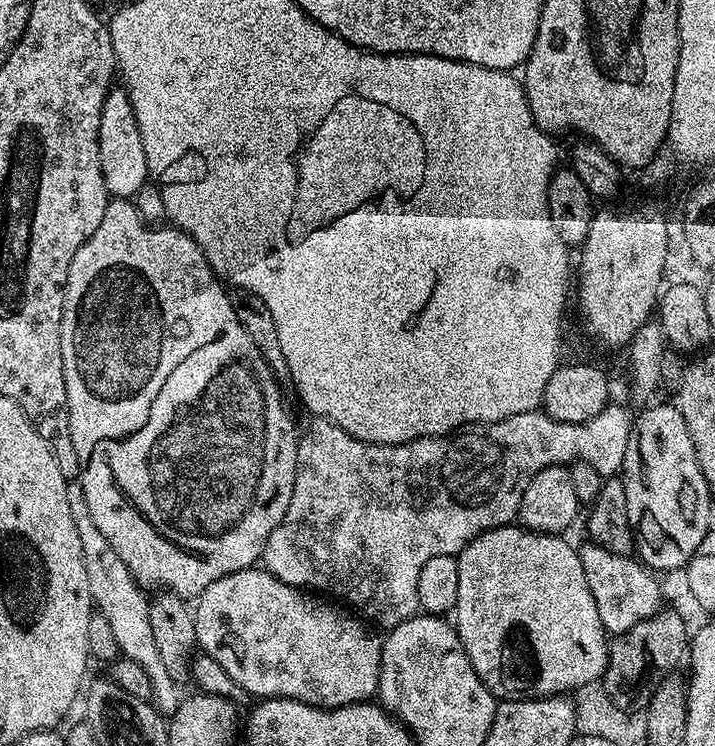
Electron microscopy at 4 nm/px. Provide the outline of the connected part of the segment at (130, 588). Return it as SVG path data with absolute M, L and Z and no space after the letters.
M79 482L69 483L66 499L70 501L70 514L74 514L74 526L78 526L78 538L82 541L86 578L90 581L95 611L110 621L110 627L114 630L114 642L118 642L120 647L120 656L126 660L136 660L138 666L146 670L152 691L150 703L161 716L169 718L175 714L182 699L181 685L174 678L170 678L166 666L162 666L162 654L158 654L154 633L150 631L149 597L144 596L145 589L137 584L122 558L118 558L114 546L110 546L102 530L94 524L94 518L90 516L90 510L86 506L86 494L82 494Z

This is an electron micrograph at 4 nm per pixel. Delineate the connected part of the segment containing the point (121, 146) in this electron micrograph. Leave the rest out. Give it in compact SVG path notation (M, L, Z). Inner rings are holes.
M123 86L108 89L98 130L98 158L102 162L102 182L106 182L109 197L135 197L139 188L149 183L146 149L142 147L142 134L138 134L138 118L134 118L134 106L130 106L128 90Z

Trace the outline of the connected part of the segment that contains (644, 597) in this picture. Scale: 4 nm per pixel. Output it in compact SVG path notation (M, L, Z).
M595 542L587 543L579 545L580 561L582 570L586 570L590 594L594 594L594 602L600 608L600 621L605 632L609 634L625 632L630 630L630 626L661 611L660 584L655 580L657 577L641 564L639 559L631 555L620 556L617 552L611 552L610 549Z

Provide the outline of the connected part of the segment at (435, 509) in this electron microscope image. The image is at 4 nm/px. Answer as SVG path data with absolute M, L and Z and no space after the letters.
M616 402L609 403L608 407L603 408L598 415L581 424L558 422L554 418L550 418L547 412L537 410L514 414L510 418L489 425L468 426L447 436L427 436L421 440L411 440L405 444L362 442L358 438L346 434L346 430L342 430L337 424L329 420L312 418L309 421L305 428L303 425L298 436L296 477L294 478L294 490L290 498L290 506L286 506L286 514L282 518L282 522L278 522L274 534L270 534L270 538L266 542L262 557L263 567L290 587L323 594L325 597L347 606L353 613L363 617L365 621L371 622L373 625L381 624L384 630L391 630L394 626L406 622L411 616L420 612L418 574L422 574L422 566L426 566L426 562L430 562L430 558L456 556L474 537L480 536L483 532L489 532L492 528L511 525L517 519L522 494L526 494L526 486L530 486L534 474L538 474L543 468L549 468L551 464L568 466L577 460L585 460L590 462L590 466L594 466L594 470L598 470L600 476L615 477L623 469L628 439L631 438L634 427L633 413L628 413L622 405L616 404Z

